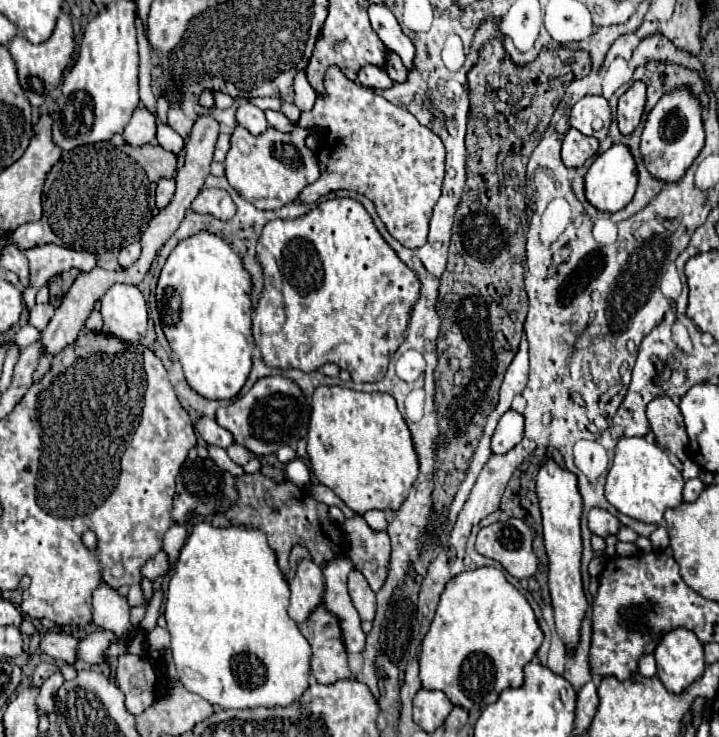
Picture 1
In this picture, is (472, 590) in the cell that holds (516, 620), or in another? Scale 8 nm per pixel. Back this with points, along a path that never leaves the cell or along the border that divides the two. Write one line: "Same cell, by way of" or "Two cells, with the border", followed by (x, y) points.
Same cell, by way of (489, 622)

